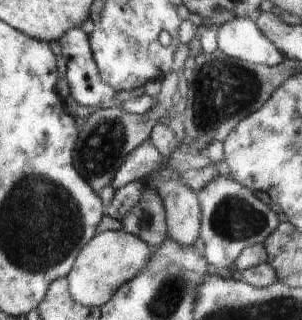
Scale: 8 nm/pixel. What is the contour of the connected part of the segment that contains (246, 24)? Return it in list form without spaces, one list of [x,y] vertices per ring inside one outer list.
[[[248,17],[233,18],[219,28],[217,45],[226,56],[235,56],[241,61],[274,65],[284,56],[270,42],[253,19]]]

